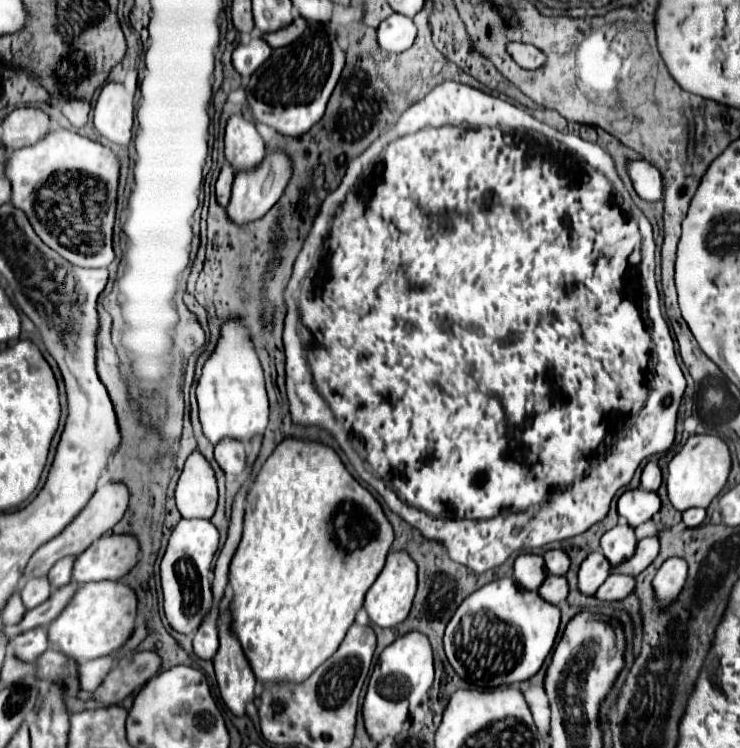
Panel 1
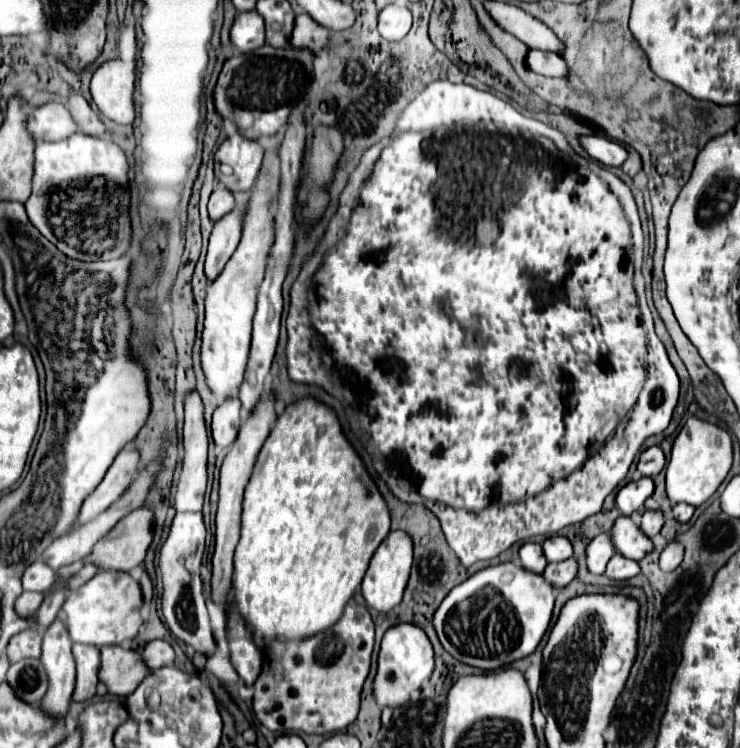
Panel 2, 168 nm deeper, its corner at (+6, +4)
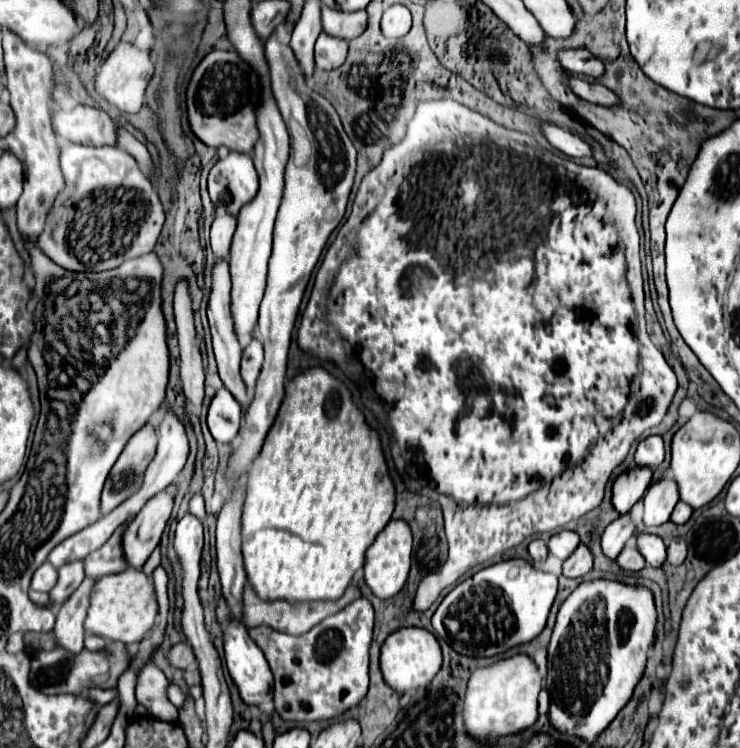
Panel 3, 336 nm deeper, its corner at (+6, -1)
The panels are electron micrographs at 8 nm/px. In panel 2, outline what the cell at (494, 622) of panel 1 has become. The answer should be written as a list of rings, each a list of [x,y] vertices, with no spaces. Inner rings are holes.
[[[500,563],[482,569],[470,575],[464,583],[456,585],[436,609],[434,629],[438,633],[440,643],[452,657],[456,657],[466,665],[494,671],[534,653],[534,649],[538,647],[540,639],[544,637],[550,625],[552,607],[554,607],[554,587],[542,575],[526,571],[516,563]]]

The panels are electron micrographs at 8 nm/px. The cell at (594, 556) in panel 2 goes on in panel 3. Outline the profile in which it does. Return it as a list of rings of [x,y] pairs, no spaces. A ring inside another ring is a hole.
[[[628,514],[620,516],[618,520],[614,520],[602,534],[600,538],[600,546],[602,552],[608,560],[616,560],[616,556],[622,552],[626,540],[630,540],[634,536],[634,524],[630,520]]]

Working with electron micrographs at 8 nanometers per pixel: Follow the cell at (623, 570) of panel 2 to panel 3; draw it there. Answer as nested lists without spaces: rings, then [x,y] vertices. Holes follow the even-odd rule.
[[[630,540],[624,550],[620,552],[620,556],[616,558],[616,564],[622,568],[622,570],[628,570],[628,572],[638,572],[644,568],[644,558],[640,556],[640,552],[636,550],[634,542]]]

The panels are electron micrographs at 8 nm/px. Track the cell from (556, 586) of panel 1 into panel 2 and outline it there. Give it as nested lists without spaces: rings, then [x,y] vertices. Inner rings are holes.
[[[574,557],[558,563],[548,563],[544,569],[544,577],[548,577],[548,581],[554,587],[566,587],[576,577],[576,573],[578,573],[578,561]]]

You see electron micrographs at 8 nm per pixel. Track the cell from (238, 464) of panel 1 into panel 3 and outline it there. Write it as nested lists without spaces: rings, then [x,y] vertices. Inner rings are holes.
[[[220,388],[208,410],[210,434],[218,444],[230,444],[238,434],[240,420],[242,408],[238,400],[226,388]]]

